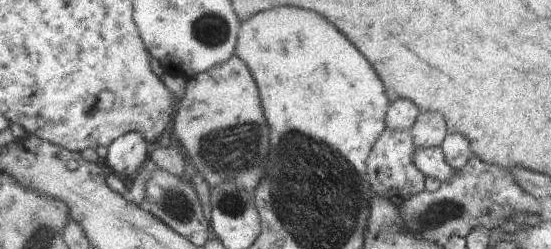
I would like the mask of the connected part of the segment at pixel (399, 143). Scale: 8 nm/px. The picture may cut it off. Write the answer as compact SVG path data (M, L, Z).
M387 128L380 140L376 142L368 160L368 176L371 186L378 194L393 198L394 202L408 202L418 193L427 190L426 178L428 177L416 166L415 138L410 134L411 130L392 130Z

